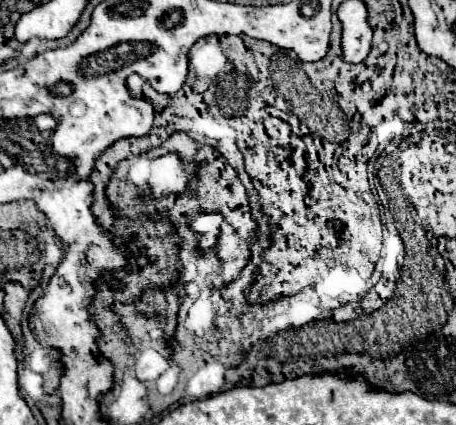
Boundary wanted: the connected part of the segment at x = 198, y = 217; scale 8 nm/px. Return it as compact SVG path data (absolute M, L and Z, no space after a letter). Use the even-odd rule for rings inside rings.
M194 210L192 214L188 214L188 228L198 234L198 254L208 254L216 246L220 238L222 220L222 212Z

